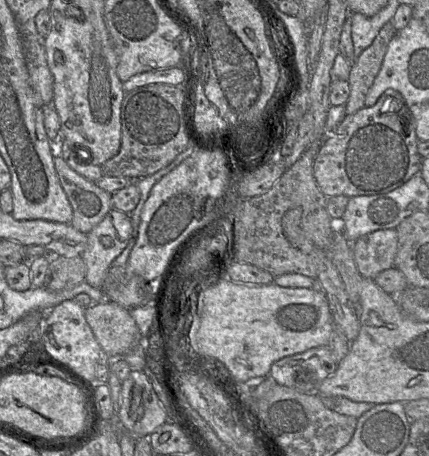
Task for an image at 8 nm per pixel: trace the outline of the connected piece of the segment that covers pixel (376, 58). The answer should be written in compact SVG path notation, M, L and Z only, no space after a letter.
M387 22L372 44L355 58L348 78L350 96L346 103L346 115L365 107L366 95L380 71L388 44L396 33L392 22Z

